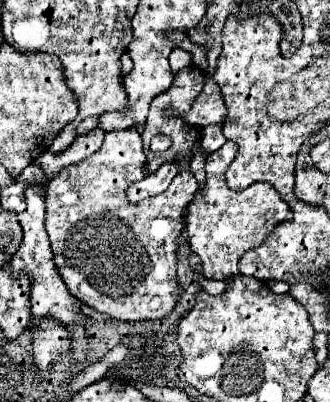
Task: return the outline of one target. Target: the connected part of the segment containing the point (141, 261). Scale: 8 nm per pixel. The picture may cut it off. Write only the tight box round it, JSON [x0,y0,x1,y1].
[45,127,197,321]

